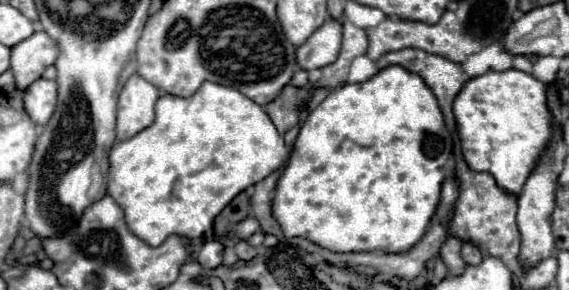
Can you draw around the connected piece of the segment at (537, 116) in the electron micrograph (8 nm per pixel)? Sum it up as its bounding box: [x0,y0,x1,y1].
[453,69,553,195]

